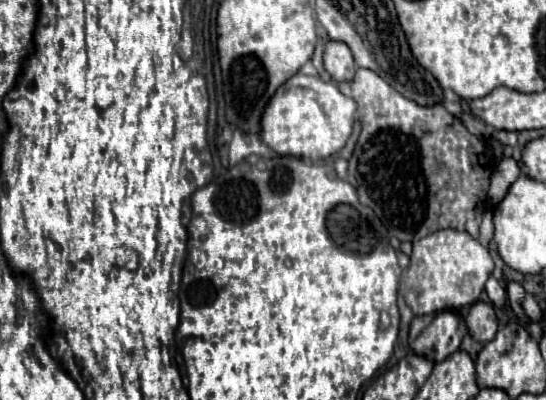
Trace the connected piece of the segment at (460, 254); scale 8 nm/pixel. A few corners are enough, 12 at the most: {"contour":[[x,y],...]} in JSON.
{"contour":[[441,229],[413,243],[401,295],[415,315],[479,301],[489,249]]}

